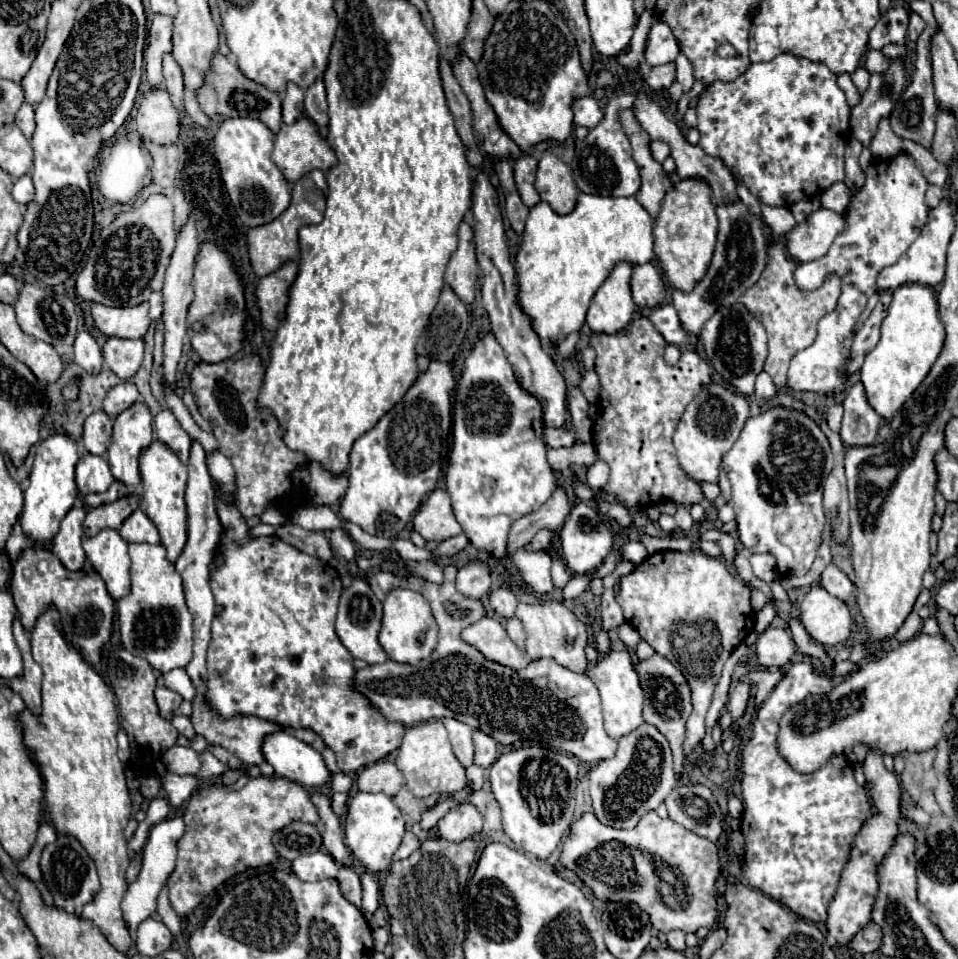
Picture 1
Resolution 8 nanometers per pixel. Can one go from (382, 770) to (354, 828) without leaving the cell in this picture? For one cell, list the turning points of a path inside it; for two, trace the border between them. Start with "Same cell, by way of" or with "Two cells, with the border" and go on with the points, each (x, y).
Two cells, with the border (356, 790), (365, 791), (368, 793), (384, 792), (386, 795), (393, 797)

